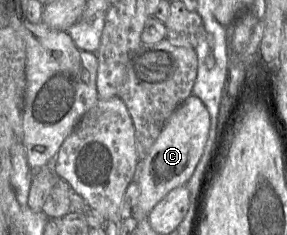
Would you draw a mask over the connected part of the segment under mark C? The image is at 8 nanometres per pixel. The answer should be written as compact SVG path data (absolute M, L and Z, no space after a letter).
M191 94L165 122L160 135L143 160L139 178L140 219L148 217L152 209L171 190L186 186L203 154L208 138L210 117L202 100Z

